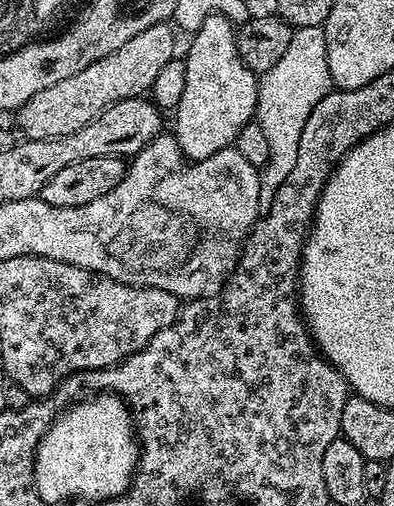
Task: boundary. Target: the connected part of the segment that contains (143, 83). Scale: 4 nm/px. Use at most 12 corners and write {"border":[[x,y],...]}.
{"border":[[166,22],[32,94],[34,140],[145,97],[175,59]]}

